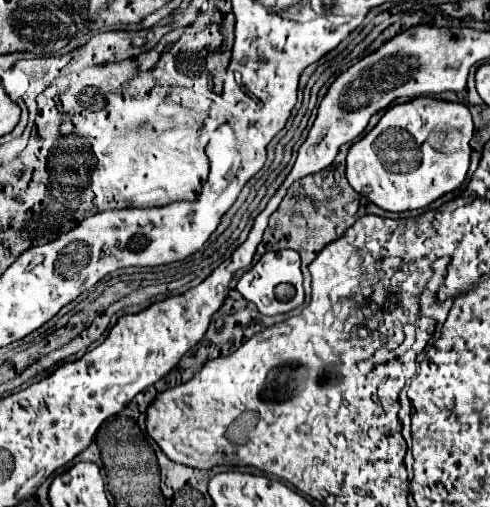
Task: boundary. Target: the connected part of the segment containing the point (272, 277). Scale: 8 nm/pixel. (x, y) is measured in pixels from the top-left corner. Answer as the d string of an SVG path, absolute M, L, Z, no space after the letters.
M293 249L267 251L255 267L243 273L243 277L237 283L237 289L263 315L279 315L279 313L297 309L299 305L303 305L303 299L305 299L299 253Z

